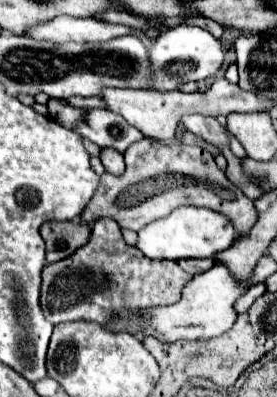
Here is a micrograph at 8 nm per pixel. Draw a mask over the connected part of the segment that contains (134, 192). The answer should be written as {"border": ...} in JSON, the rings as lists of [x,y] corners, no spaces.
{"border":[[[141,139],[125,151],[125,163],[127,169],[123,175],[117,177],[107,171],[101,175],[93,199],[81,213],[85,223],[93,223],[99,217],[111,217],[121,227],[139,231],[147,223],[169,215],[179,205],[197,205],[227,215],[237,235],[243,237],[257,219],[253,201],[227,179],[225,171],[217,167],[213,155],[203,147]]]}

